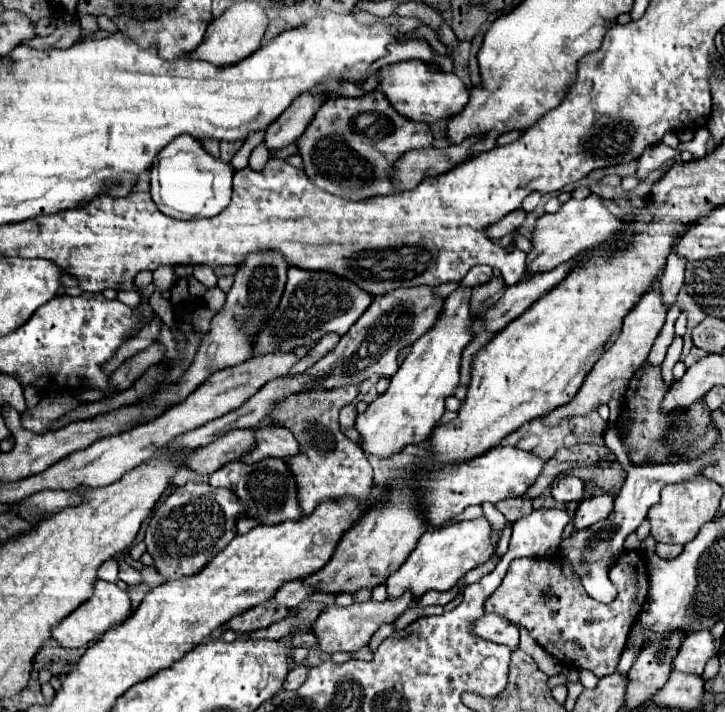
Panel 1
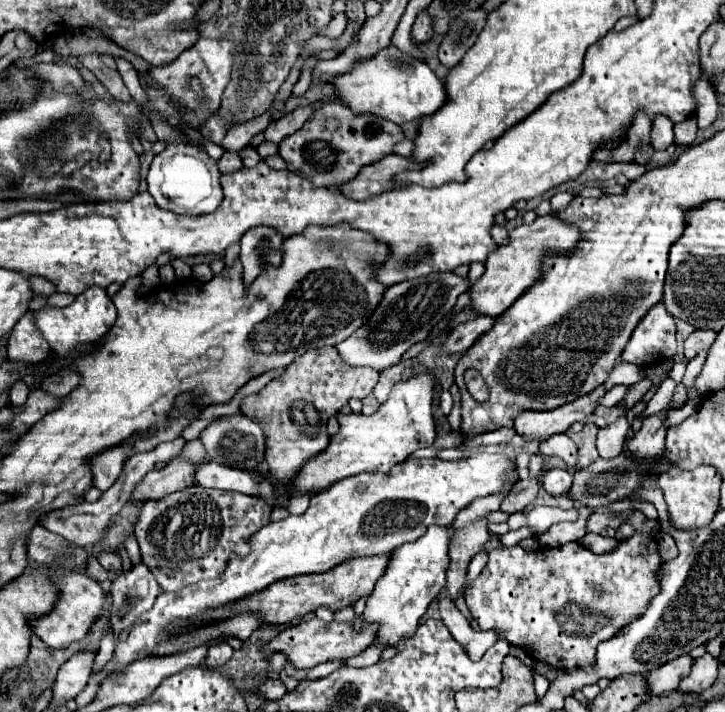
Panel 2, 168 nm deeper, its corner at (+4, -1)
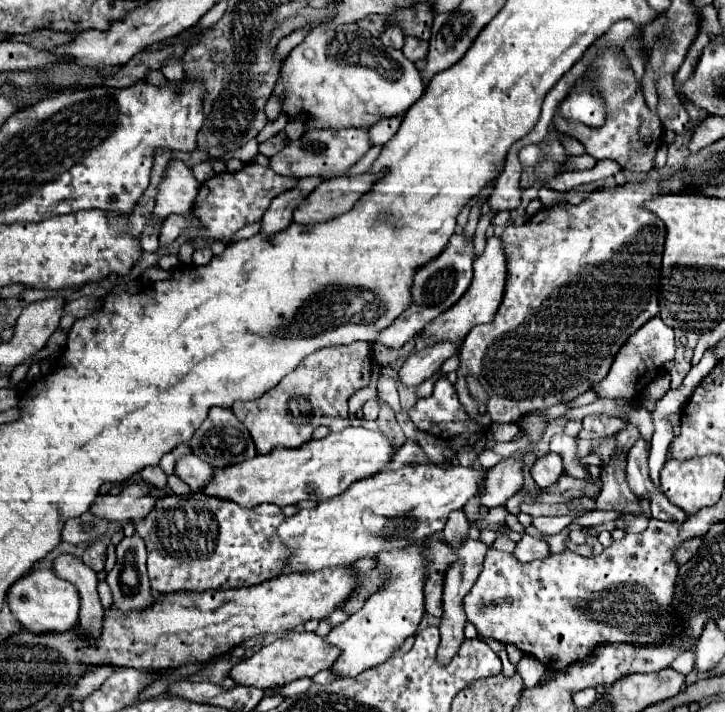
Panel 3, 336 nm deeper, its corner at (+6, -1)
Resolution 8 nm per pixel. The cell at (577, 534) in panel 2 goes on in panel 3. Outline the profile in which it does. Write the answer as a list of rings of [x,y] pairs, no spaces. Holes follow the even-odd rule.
[[[522,535],[520,543],[514,549],[514,557],[520,563],[530,563],[530,561],[536,561],[536,559],[544,559],[544,557],[548,557],[548,553],[550,553],[548,543],[544,539],[536,539],[536,537],[530,537],[530,535]]]

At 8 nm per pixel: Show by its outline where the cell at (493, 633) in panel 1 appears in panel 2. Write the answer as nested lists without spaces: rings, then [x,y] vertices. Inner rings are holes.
[[[440,595],[438,597],[440,601],[440,615],[442,615],[442,621],[446,623],[446,627],[450,629],[452,637],[466,649],[466,653],[472,657],[472,659],[480,659],[484,655],[486,649],[490,649],[498,639],[502,639],[502,633],[496,631],[496,629],[488,629],[488,631],[482,631],[482,629],[474,629],[468,619],[460,613],[460,609],[454,605],[454,601],[446,595]]]

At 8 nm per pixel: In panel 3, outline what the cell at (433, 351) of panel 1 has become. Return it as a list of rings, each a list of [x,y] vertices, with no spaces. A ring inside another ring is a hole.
[[[346,427],[340,433],[328,433],[324,439],[308,441],[296,449],[274,447],[268,455],[256,455],[244,463],[214,469],[212,479],[202,491],[208,497],[228,499],[248,509],[260,503],[286,507],[304,499],[324,501],[340,495],[354,481],[374,475],[392,459],[392,451],[394,445],[386,435],[362,427]]]

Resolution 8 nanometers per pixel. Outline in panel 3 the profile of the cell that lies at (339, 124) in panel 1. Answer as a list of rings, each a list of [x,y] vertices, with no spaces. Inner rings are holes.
[[[308,129],[302,139],[290,141],[280,153],[270,157],[270,169],[276,171],[278,175],[302,179],[310,175],[344,175],[368,149],[370,149],[370,139],[366,129]]]

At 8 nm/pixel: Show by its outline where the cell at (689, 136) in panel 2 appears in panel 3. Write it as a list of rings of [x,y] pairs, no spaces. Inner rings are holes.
[[[674,75],[658,77],[656,89],[658,89],[658,117],[664,129],[674,133],[686,133],[692,127],[692,123],[674,89]]]

